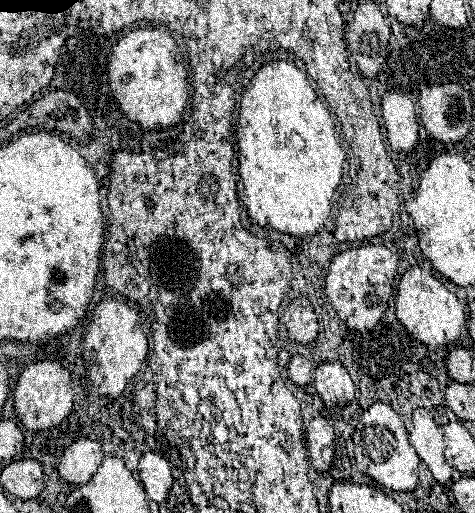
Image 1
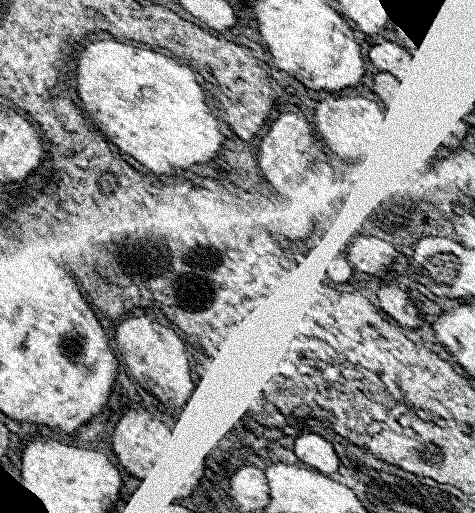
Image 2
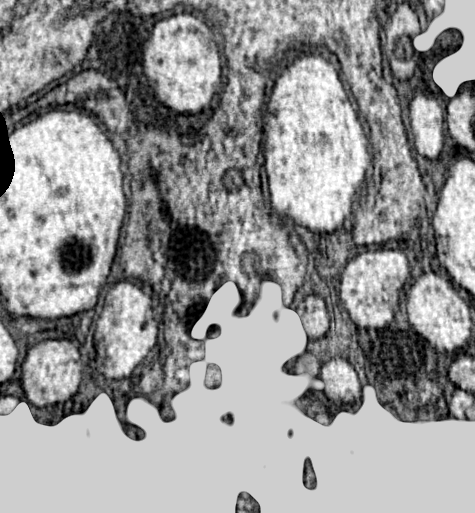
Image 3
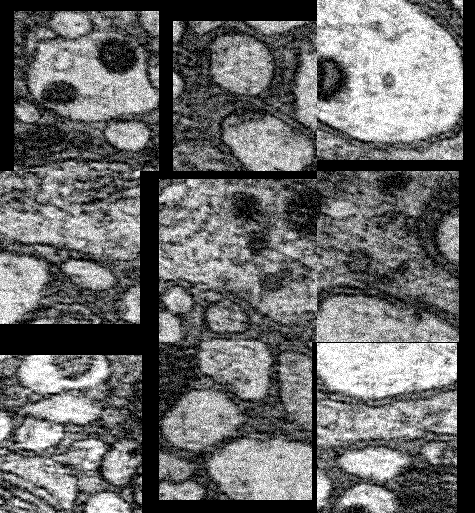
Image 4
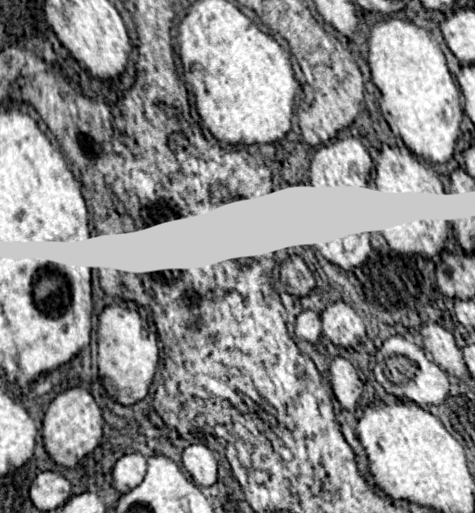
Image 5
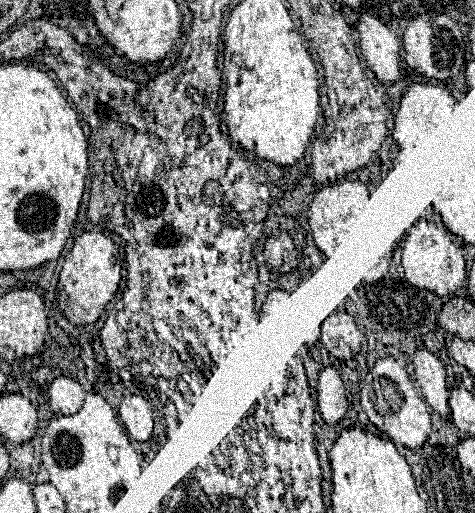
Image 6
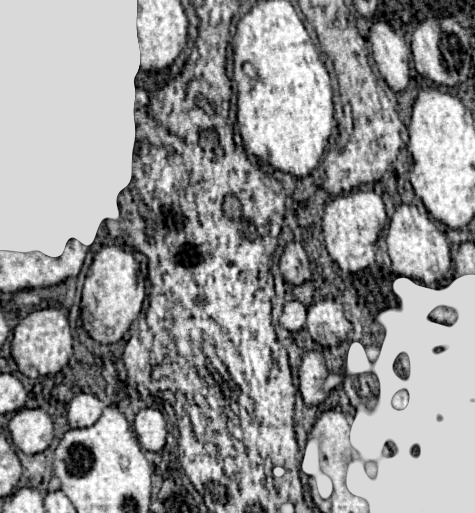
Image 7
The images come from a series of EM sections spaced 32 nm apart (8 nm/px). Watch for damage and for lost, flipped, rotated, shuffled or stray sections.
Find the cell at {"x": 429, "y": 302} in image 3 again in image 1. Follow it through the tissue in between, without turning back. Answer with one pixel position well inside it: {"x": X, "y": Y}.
{"x": 431, "y": 313}

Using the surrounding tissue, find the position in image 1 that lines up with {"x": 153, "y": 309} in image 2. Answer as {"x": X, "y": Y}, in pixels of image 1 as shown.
{"x": 146, "y": 314}

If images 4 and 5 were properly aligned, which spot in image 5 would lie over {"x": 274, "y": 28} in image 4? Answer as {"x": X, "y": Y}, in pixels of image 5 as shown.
{"x": 23, "y": 421}

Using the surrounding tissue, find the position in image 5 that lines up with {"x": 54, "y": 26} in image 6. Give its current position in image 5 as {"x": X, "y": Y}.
{"x": 22, "y": 49}

